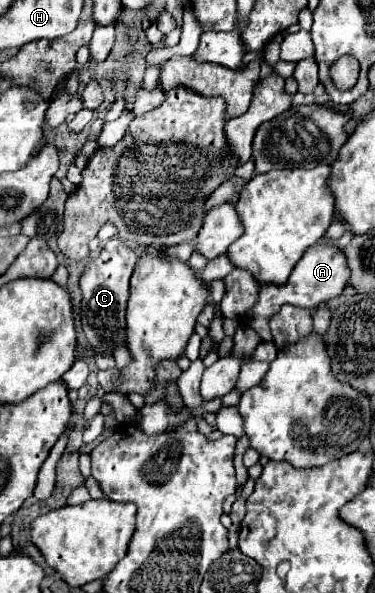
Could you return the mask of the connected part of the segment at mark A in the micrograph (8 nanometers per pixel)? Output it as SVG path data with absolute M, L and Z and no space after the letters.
M318 241L316 245L312 245L302 259L296 263L296 267L292 269L286 285L262 285L258 291L258 301L256 305L242 317L242 325L254 329L262 341L272 341L272 333L268 327L268 321L274 313L278 313L278 309L282 305L294 305L294 307L302 307L302 309L316 309L322 303L338 297L344 287L348 285L350 279L350 269L346 267L346 257L344 253L336 247L336 245L328 245L324 241Z

